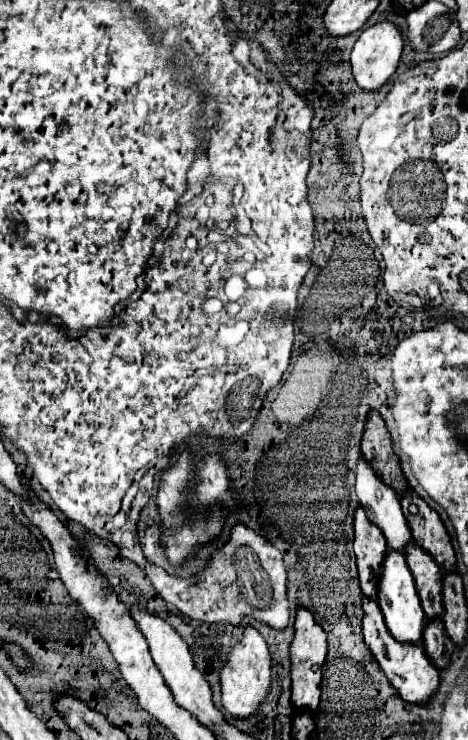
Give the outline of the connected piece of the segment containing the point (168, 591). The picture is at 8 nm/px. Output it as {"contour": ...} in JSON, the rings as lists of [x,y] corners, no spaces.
{"contour":[[[241,524],[233,528],[231,540],[215,552],[209,566],[193,578],[169,576],[163,568],[149,564],[139,544],[135,544],[131,560],[145,570],[157,594],[165,602],[171,602],[183,616],[193,620],[201,618],[201,622],[227,622],[233,626],[239,626],[245,616],[253,616],[275,630],[285,630],[289,624],[287,570],[283,564],[283,554],[263,536]]]}

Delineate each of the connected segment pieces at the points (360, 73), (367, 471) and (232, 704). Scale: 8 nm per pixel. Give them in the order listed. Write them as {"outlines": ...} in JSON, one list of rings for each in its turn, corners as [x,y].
{"outlines":[[[[377,22],[377,24],[365,28],[351,52],[351,66],[353,66],[355,82],[365,90],[381,88],[391,78],[391,74],[397,70],[401,50],[403,50],[403,38],[401,38],[401,30],[395,24]]],[[[359,458],[355,488],[369,522],[383,532],[387,546],[405,554],[411,540],[411,530],[401,512],[401,502],[389,486],[383,486],[383,482],[375,478],[375,472],[367,466],[367,462],[363,462],[363,458]]],[[[247,626],[243,640],[237,646],[233,646],[225,668],[221,670],[221,690],[225,710],[239,720],[255,716],[259,712],[259,706],[265,702],[271,690],[271,656],[263,636],[255,628]]]]}

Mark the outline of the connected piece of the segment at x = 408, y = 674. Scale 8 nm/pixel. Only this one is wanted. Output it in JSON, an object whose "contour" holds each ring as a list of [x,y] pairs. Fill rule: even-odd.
{"contour":[[[365,598],[363,602],[363,610],[365,610],[365,618],[363,618],[363,638],[365,644],[371,648],[377,664],[381,666],[381,670],[385,672],[385,676],[389,678],[389,682],[393,684],[393,688],[397,690],[399,696],[403,696],[405,702],[409,704],[429,704],[431,698],[439,692],[439,670],[435,666],[431,666],[429,658],[425,656],[425,650],[421,644],[401,644],[397,642],[389,630],[385,628],[383,622],[383,614],[377,606],[375,600]]]}

